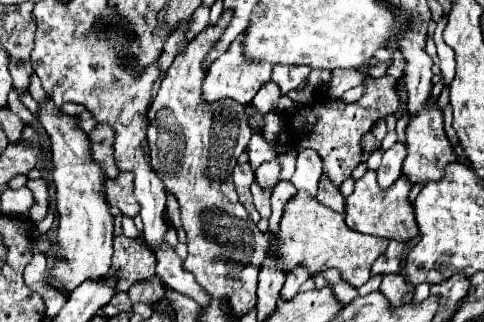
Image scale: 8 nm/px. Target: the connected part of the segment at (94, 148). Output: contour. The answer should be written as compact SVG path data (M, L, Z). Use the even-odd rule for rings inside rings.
M97 124L89 136L91 136L91 158L103 164L103 172L107 172L107 178L119 176L119 170L113 160L115 132L107 124Z

